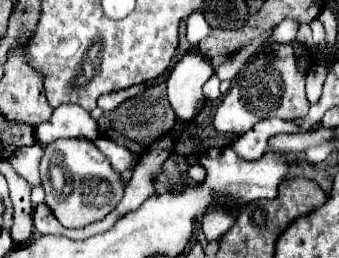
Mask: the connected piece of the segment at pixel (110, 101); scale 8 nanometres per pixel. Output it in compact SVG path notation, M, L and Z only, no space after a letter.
M144 84L126 88L126 90L118 90L118 92L112 92L112 94L104 94L104 96L98 98L98 108L102 108L104 112L110 112L110 110L114 110L116 106L120 106L124 100L140 94L142 90L144 90Z

